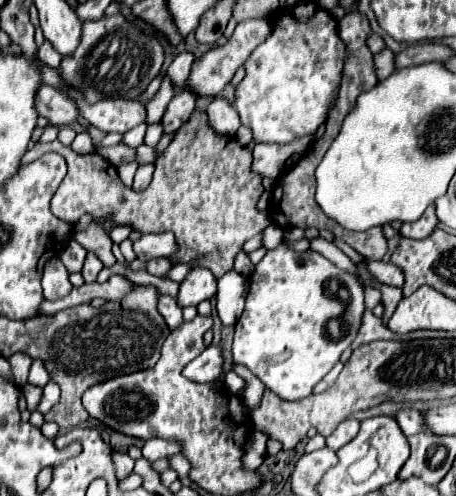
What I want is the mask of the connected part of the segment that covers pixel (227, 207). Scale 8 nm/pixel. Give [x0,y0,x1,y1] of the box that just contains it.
[25,110,269,278]

